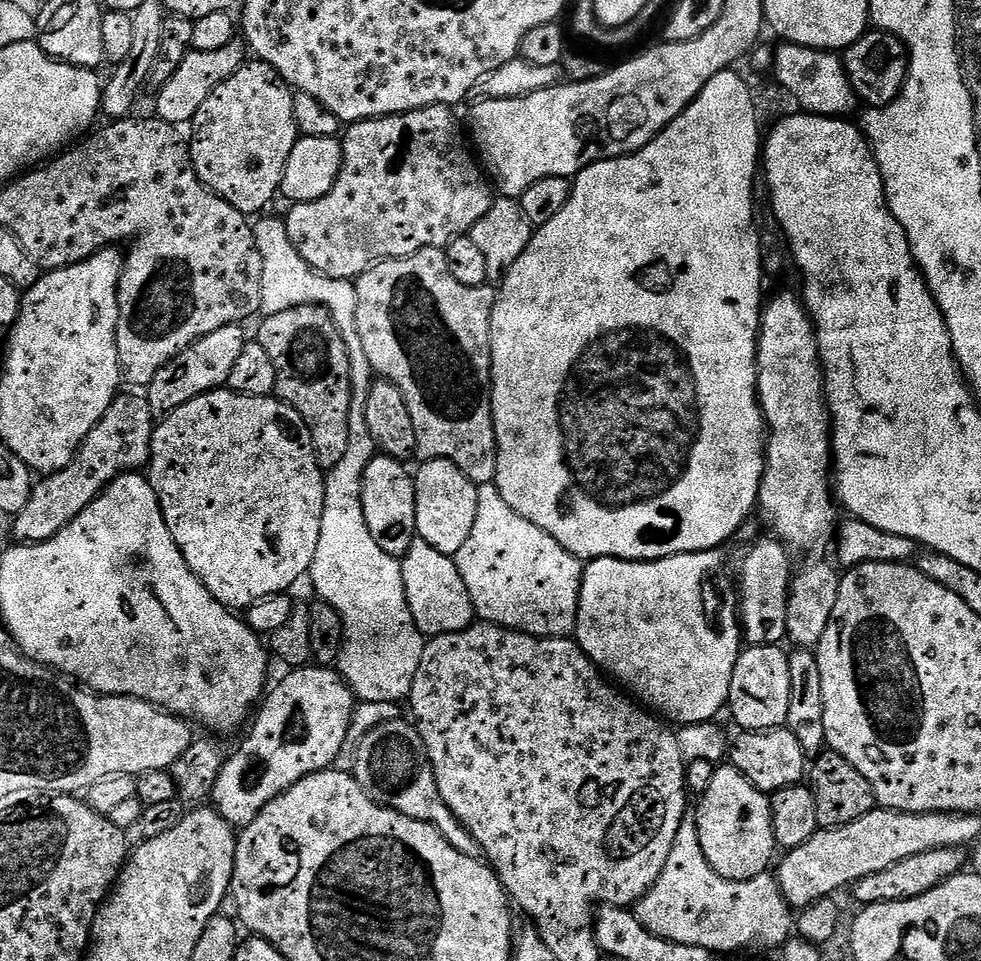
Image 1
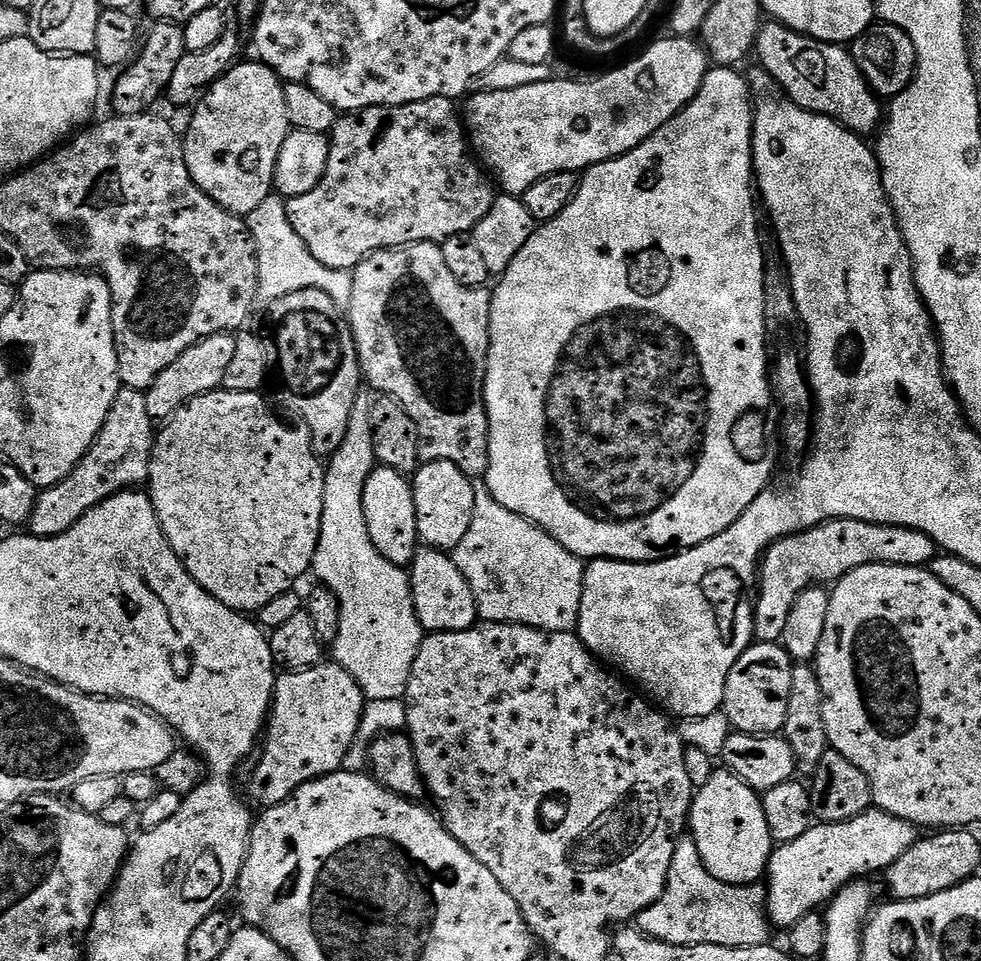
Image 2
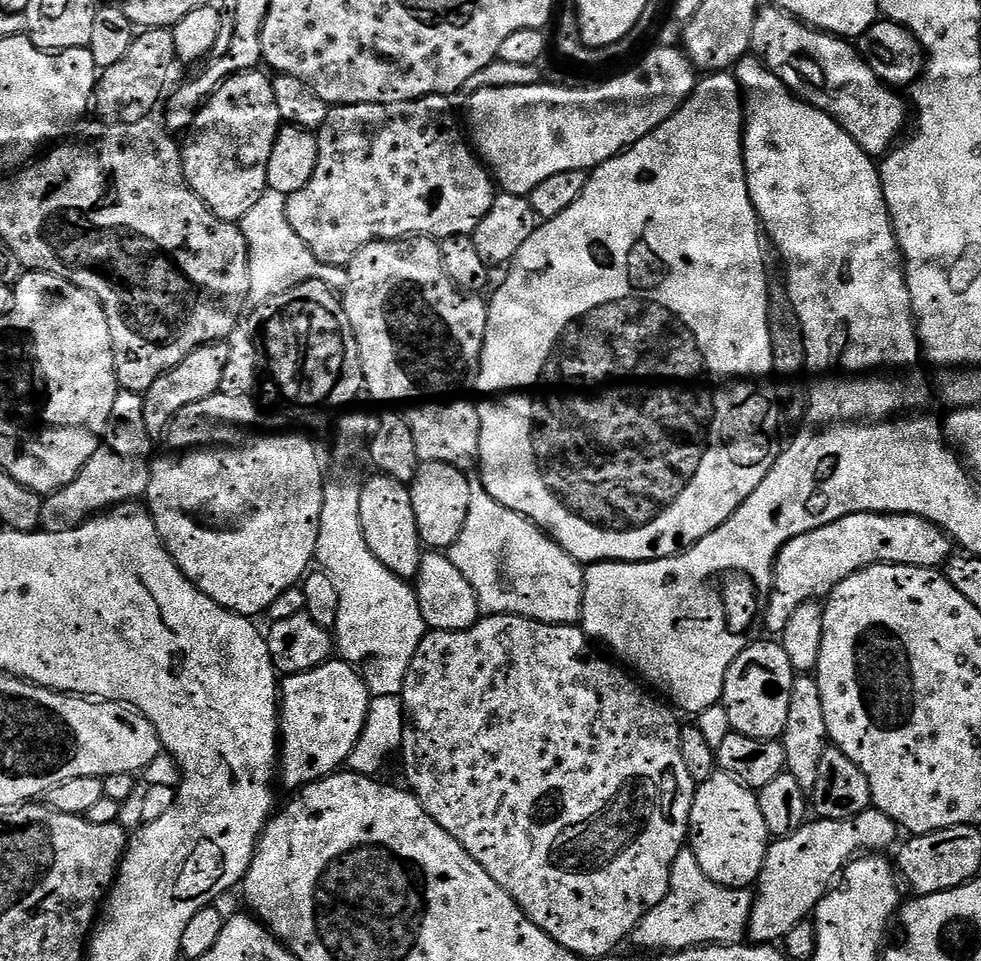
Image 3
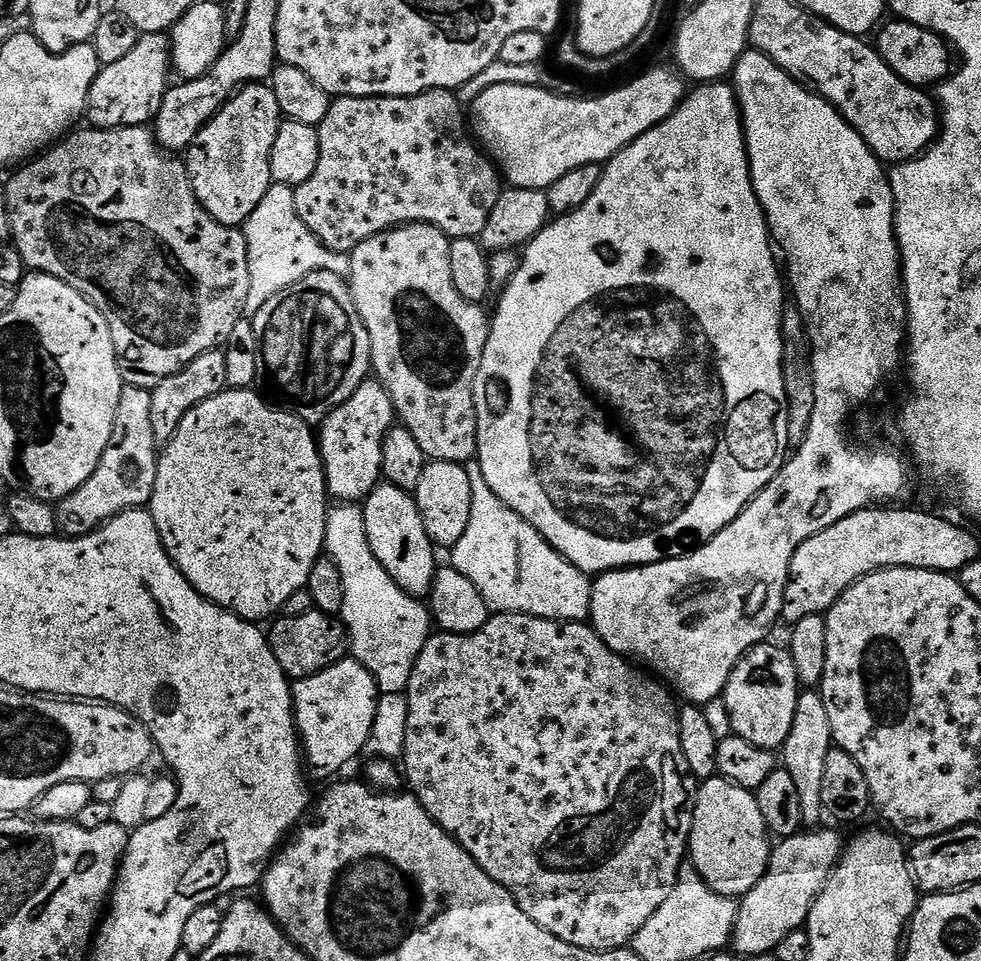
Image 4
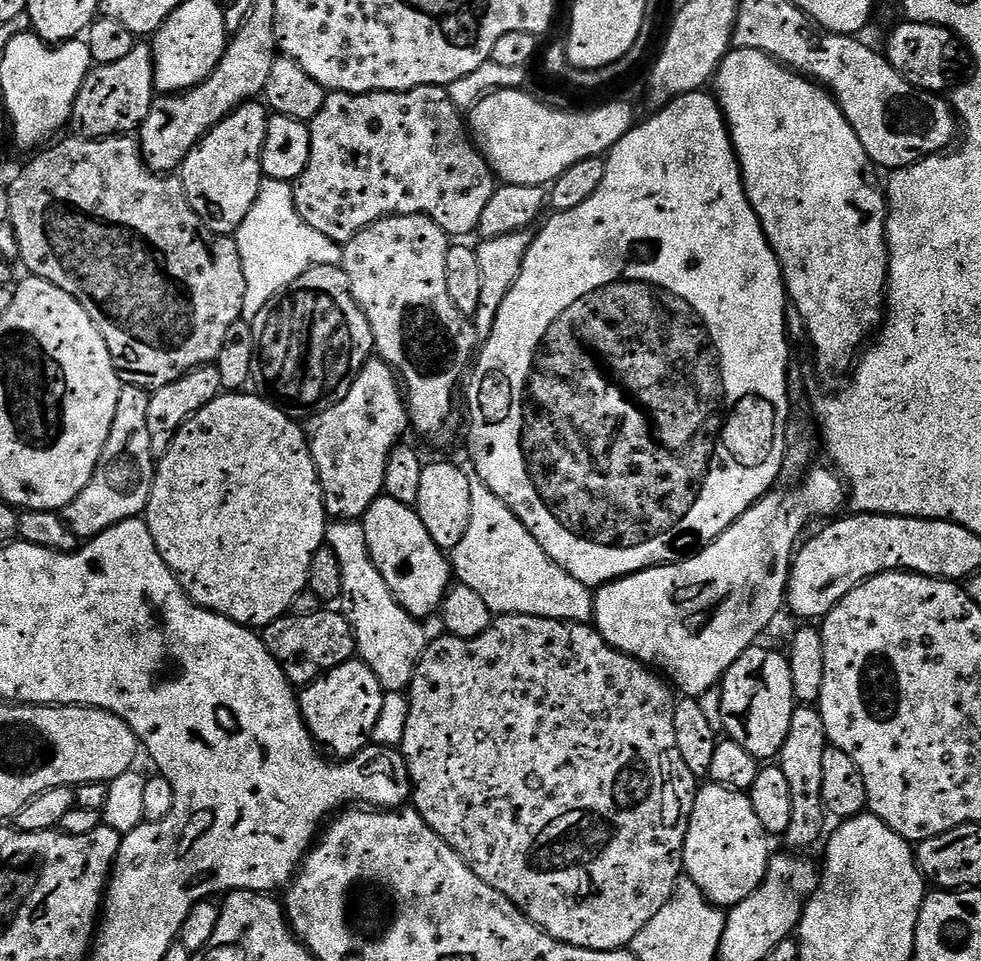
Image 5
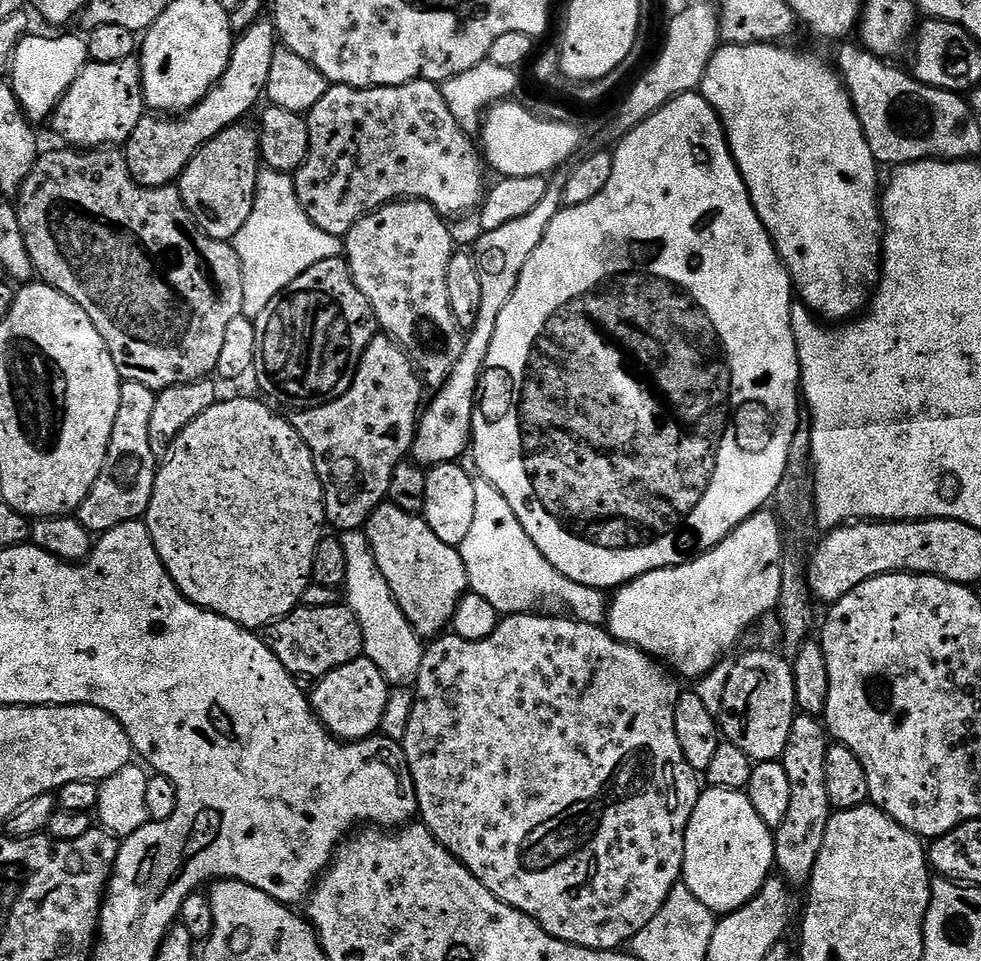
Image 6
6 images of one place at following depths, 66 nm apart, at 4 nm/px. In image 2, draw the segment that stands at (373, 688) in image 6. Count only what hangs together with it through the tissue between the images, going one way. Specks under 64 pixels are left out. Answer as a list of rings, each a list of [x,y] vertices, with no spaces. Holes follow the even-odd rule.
[[[321,662],[315,668],[285,671],[276,682],[276,694],[272,697],[272,711],[262,737],[262,747],[255,757],[256,769],[248,780],[247,799],[257,809],[273,808],[286,802],[286,798],[293,796],[306,782],[341,771],[343,759],[359,734],[365,705],[363,690],[341,664]]]

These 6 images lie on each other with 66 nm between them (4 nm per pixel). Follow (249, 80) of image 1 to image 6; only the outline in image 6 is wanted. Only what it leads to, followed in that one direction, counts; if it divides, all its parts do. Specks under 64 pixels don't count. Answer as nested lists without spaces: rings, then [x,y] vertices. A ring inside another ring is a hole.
[[[241,122],[222,130],[218,138],[210,138],[194,154],[194,158],[186,166],[178,181],[180,197],[186,206],[188,213],[196,220],[196,225],[204,231],[207,236],[215,240],[235,241],[238,230],[246,226],[246,218],[250,218],[250,210],[254,206],[256,197],[256,183],[262,171],[260,158],[260,134],[255,127],[252,128],[248,122]]]

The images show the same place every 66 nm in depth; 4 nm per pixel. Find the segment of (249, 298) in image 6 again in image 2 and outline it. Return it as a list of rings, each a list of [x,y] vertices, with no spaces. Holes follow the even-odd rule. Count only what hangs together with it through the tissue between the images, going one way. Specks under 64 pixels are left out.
[[[273,194],[258,206],[246,218],[248,232],[256,244],[258,258],[258,293],[259,299],[265,302],[281,300],[290,294],[302,290],[322,290],[334,298],[334,302],[347,306],[352,297],[352,274],[342,270],[330,270],[330,266],[322,266],[310,250],[306,250],[306,242],[298,238],[298,230],[290,224],[288,205],[279,195]]]

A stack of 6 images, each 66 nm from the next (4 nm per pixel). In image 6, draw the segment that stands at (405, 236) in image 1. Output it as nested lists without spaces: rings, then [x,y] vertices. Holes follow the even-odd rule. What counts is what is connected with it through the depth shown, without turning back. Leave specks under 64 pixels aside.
[[[415,80],[393,88],[351,88],[345,84],[334,84],[329,86],[326,94],[322,94],[318,106],[314,106],[306,113],[306,119],[310,146],[306,162],[294,173],[296,193],[302,210],[306,210],[306,218],[310,218],[310,222],[314,222],[318,230],[326,230],[326,234],[334,234],[341,238],[347,236],[350,230],[354,230],[354,222],[366,218],[366,214],[378,210],[383,204],[391,204],[393,200],[424,200],[430,206],[434,206],[434,210],[438,210],[440,216],[464,218],[479,209],[486,195],[485,185],[480,185],[480,180],[476,177],[476,156],[468,145],[469,137],[460,131],[454,114],[450,114],[450,106],[446,106],[446,98],[439,84],[429,80]]]

